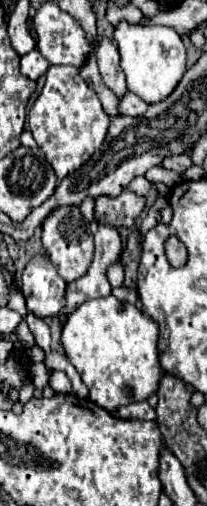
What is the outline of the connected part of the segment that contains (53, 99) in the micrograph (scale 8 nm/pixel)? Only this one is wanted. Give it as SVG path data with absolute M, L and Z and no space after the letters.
M49 66L47 82L31 106L27 122L37 146L45 152L59 180L79 170L101 148L109 128L109 116L103 112L99 96L79 76L79 70L71 66Z

